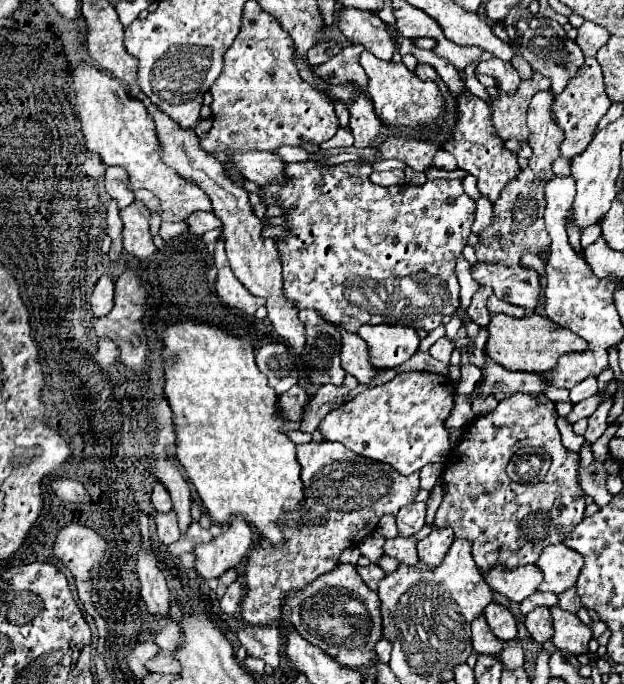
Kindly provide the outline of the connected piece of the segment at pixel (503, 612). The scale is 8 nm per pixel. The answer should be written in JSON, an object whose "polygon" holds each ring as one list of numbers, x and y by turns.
{"polygon":[[494,602,486,606,486,610,484,610,484,618,486,618,488,626,492,628,492,632,496,634,496,638,500,638,502,642,512,640,512,638,518,634,514,616,512,616,506,608,502,608,502,606,494,604]]}

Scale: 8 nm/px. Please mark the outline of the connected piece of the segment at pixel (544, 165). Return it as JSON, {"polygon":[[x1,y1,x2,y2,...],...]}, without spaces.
{"polygon":[[550,90,538,92,532,98,532,104,528,108,528,144,532,148,532,156,528,166,516,176,514,182,508,182,504,186,504,194,494,202,494,218,492,224,478,234,478,244,474,246,478,262,510,262,518,264,524,254,536,254,542,260,548,258,550,250,550,238,548,230,544,226,544,210,546,210,546,196,544,186,548,180,552,180,556,174,552,170,552,162,560,158,560,144,564,140,562,130,552,118,550,106,554,102,554,94]]}

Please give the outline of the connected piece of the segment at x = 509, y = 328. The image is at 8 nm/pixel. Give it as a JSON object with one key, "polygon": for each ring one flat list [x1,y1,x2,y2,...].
{"polygon":[[490,314,490,324,486,326,486,330,486,354,512,372,548,372,552,370,552,366,556,366,562,354,580,352,586,348,586,342,582,338,538,314,526,314,524,318]]}

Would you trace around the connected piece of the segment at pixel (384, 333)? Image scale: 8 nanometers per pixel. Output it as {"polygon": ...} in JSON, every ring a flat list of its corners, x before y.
{"polygon":[[366,324,358,330,358,334,368,346,372,366,376,364,378,368,392,368,404,364,418,350,418,334,412,328]]}

